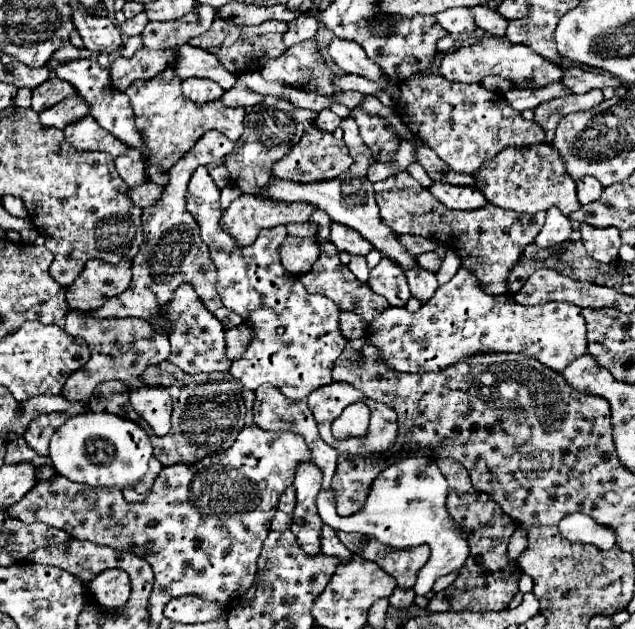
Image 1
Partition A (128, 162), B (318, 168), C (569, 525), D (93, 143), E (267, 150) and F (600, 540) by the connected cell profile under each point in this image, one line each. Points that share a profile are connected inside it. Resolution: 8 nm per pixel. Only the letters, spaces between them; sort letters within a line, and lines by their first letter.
A
B
C F
D
E

